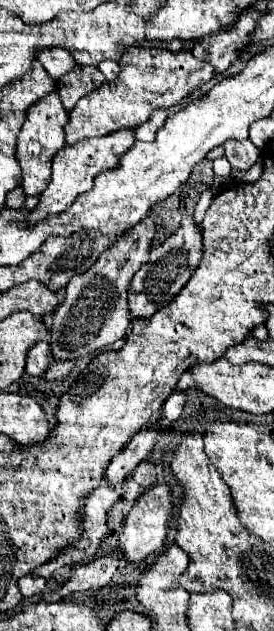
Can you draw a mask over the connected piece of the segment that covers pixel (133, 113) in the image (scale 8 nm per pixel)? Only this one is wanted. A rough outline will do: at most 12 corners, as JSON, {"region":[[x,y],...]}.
{"region":[[130,48],[80,98],[66,144],[138,128],[216,74],[188,50]]}

